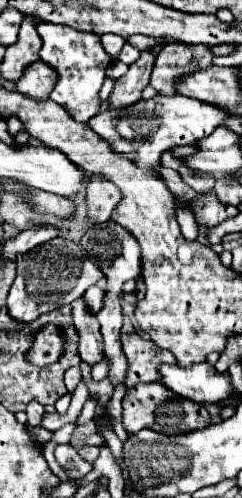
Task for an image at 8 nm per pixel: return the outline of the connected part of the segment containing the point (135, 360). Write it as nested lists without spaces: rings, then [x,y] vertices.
[[[135,330],[121,332],[123,352],[127,356],[127,388],[133,388],[139,382],[157,382],[161,364],[177,364],[175,356],[160,349],[139,336]]]

